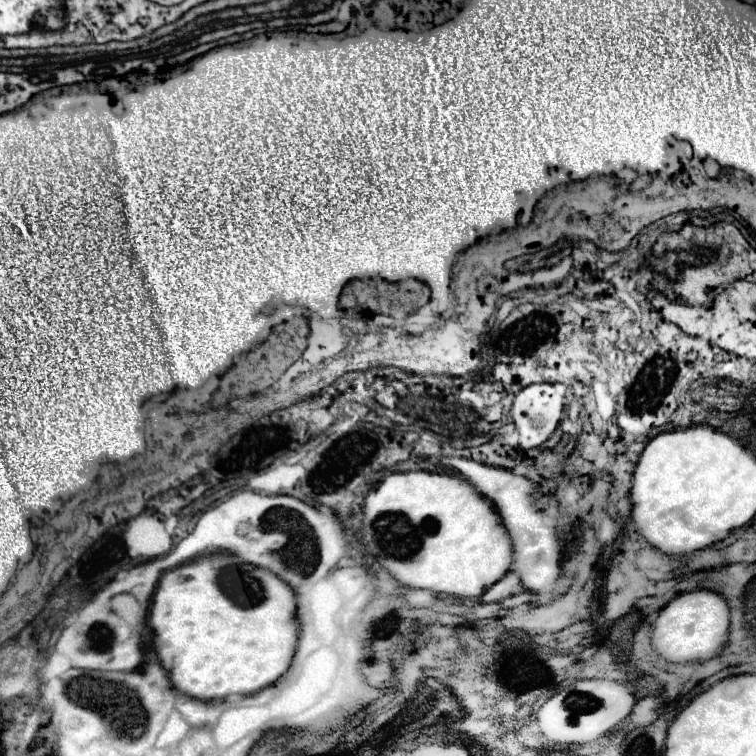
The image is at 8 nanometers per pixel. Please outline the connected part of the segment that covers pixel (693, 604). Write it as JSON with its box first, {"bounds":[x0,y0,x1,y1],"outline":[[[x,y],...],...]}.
{"bounds":[652,591,730,663],"outline":[[[690,591],[670,601],[652,629],[652,647],[670,663],[696,663],[716,657],[728,643],[730,607],[714,591]]]}

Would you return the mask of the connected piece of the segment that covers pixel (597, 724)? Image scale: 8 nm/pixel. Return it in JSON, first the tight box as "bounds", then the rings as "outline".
{"bounds":[534,679,636,745],"outline":[[[586,679],[586,681],[576,681],[572,687],[566,687],[560,693],[556,693],[550,701],[546,701],[540,707],[540,711],[534,713],[534,717],[538,729],[548,739],[548,743],[586,745],[612,733],[616,725],[630,715],[634,705],[636,699],[628,689],[628,685],[606,679]]]}

